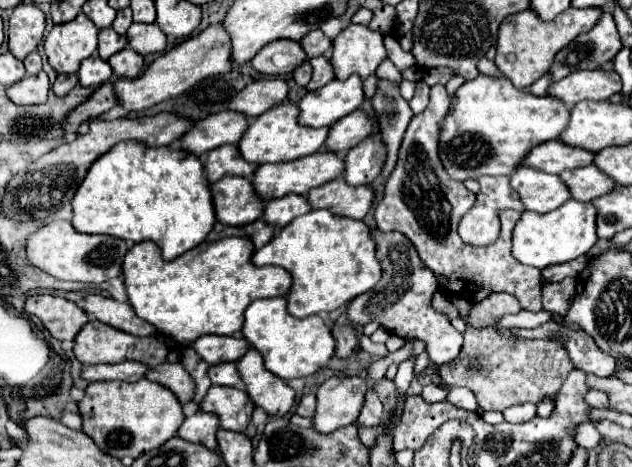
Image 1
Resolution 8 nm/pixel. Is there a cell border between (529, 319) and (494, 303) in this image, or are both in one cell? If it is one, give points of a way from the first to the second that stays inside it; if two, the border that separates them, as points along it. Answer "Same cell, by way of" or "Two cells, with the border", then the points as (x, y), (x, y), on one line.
Two cells, with the border (497, 328), (499, 320), (504, 315), (517, 314), (521, 311), (521, 309)

